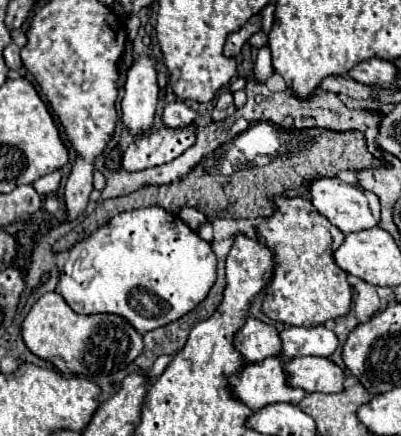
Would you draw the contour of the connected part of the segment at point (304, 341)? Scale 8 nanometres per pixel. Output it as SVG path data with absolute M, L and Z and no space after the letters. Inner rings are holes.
M288 326L280 332L282 338L282 354L280 358L294 358L294 356L332 356L338 348L338 338L326 326Z

